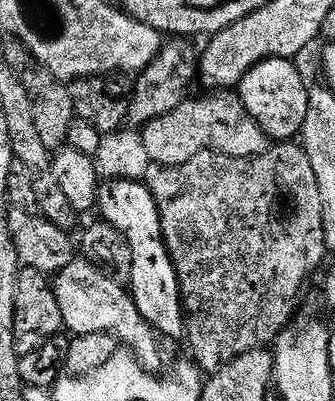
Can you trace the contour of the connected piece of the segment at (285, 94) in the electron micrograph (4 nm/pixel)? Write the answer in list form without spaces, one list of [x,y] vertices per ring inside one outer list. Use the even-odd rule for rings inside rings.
[[[266,58],[240,80],[237,93],[245,104],[249,116],[261,124],[271,140],[295,140],[302,135],[305,116],[309,108],[309,82],[290,58]]]

